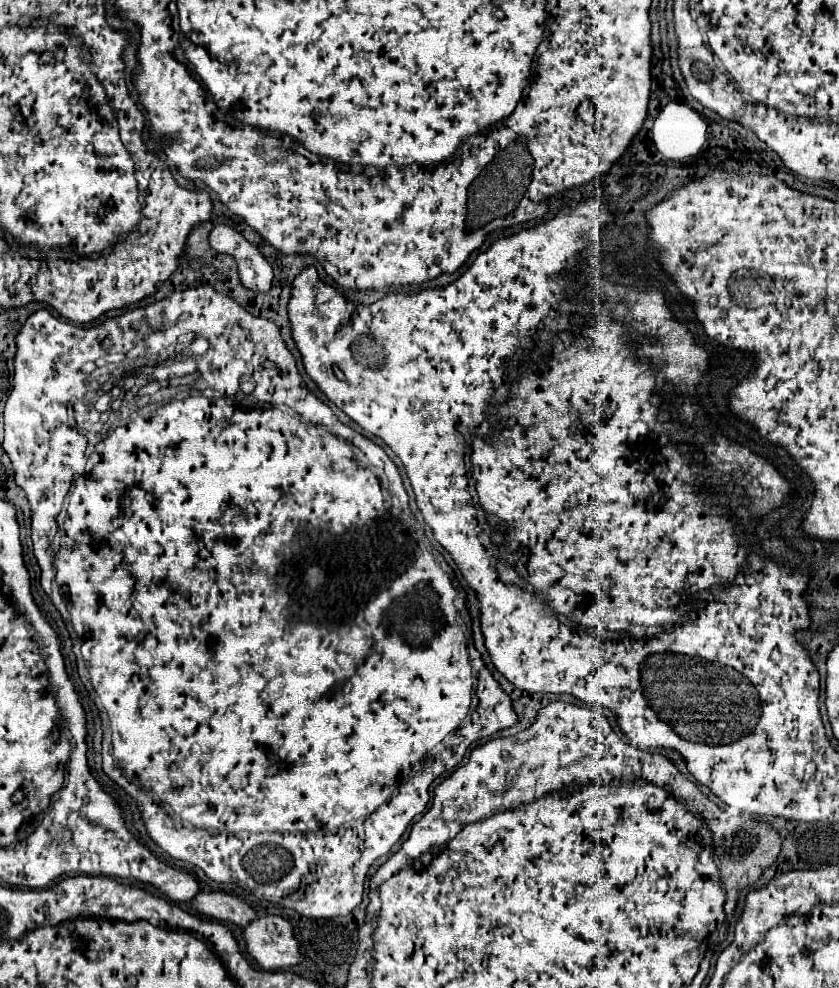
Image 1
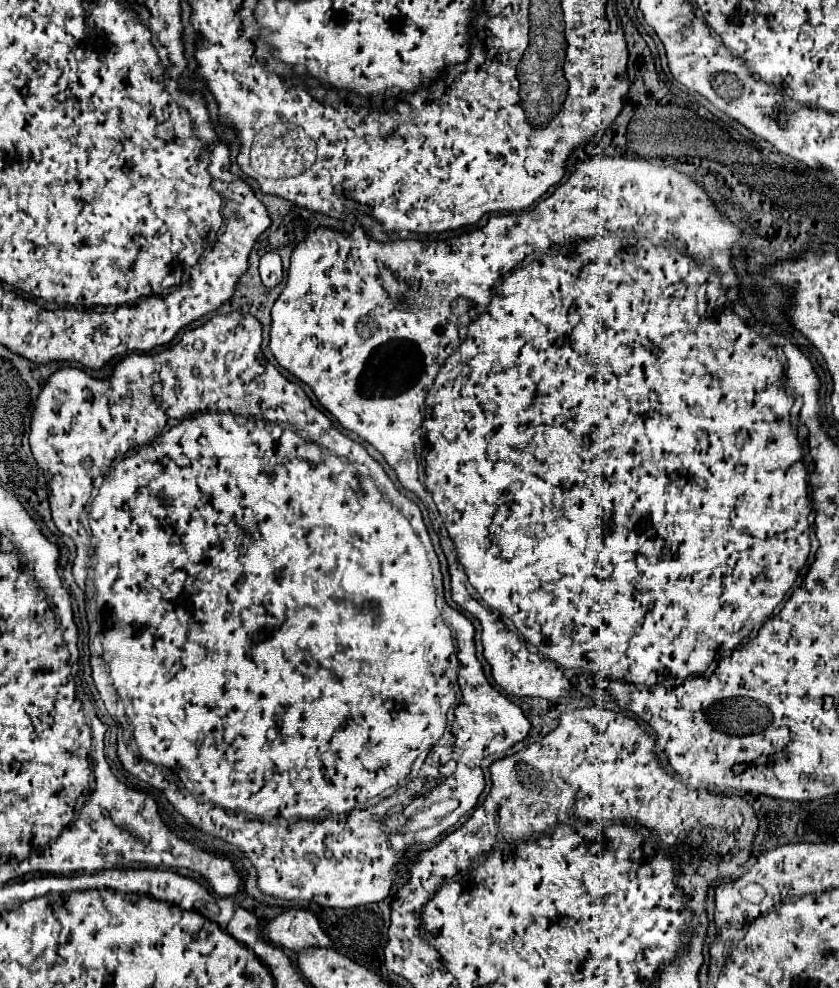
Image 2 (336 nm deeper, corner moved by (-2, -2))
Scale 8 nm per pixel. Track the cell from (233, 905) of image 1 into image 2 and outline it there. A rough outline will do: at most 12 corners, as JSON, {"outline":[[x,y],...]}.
{"outline":[[290,909],[268,923],[266,939],[296,953],[334,949],[310,911]]}

